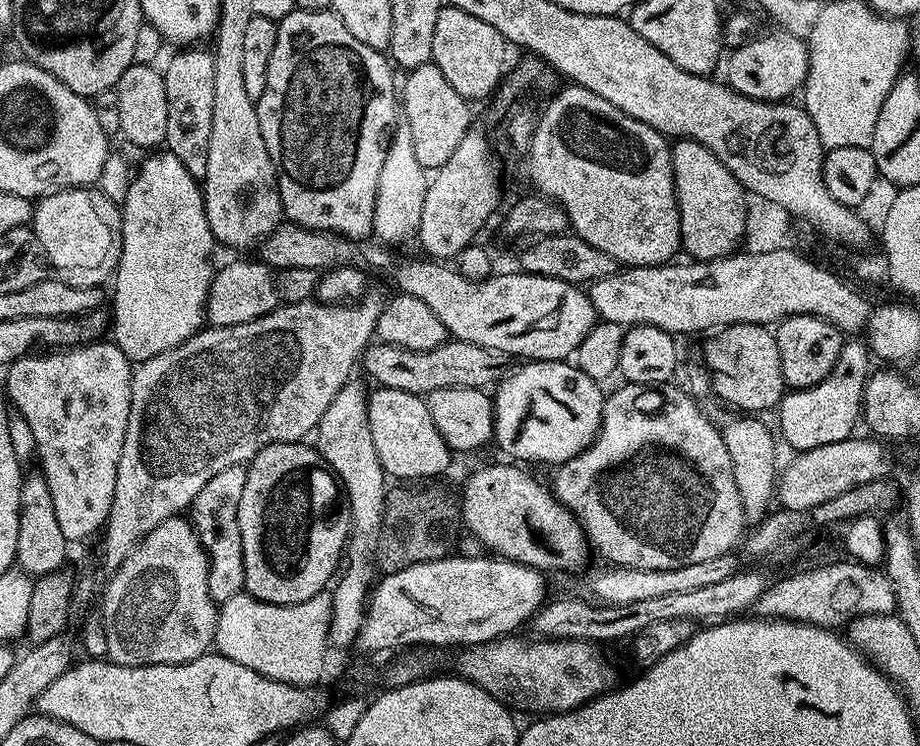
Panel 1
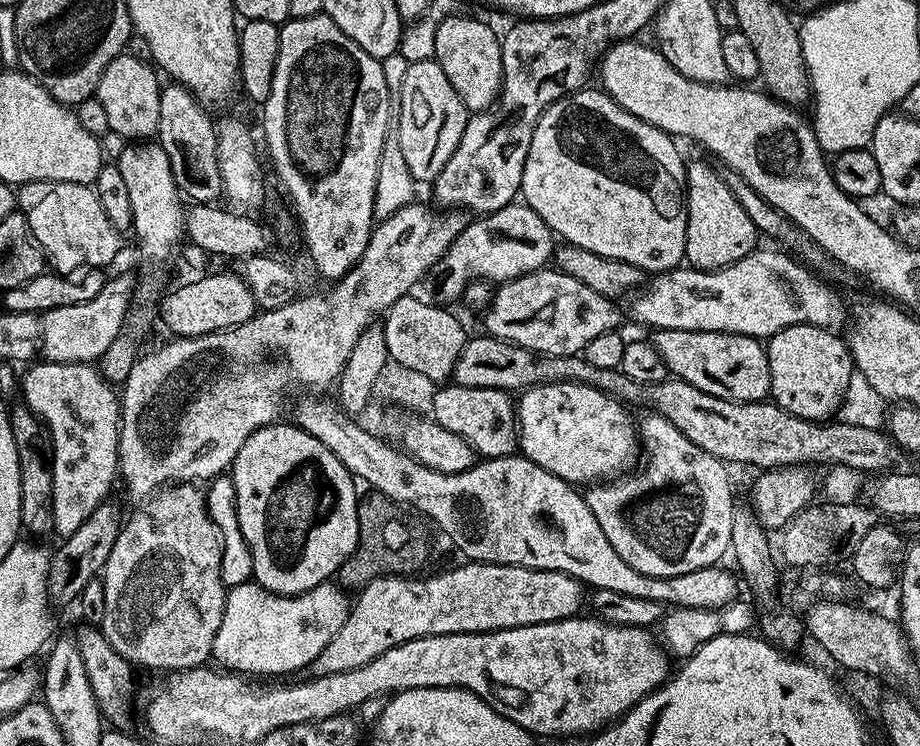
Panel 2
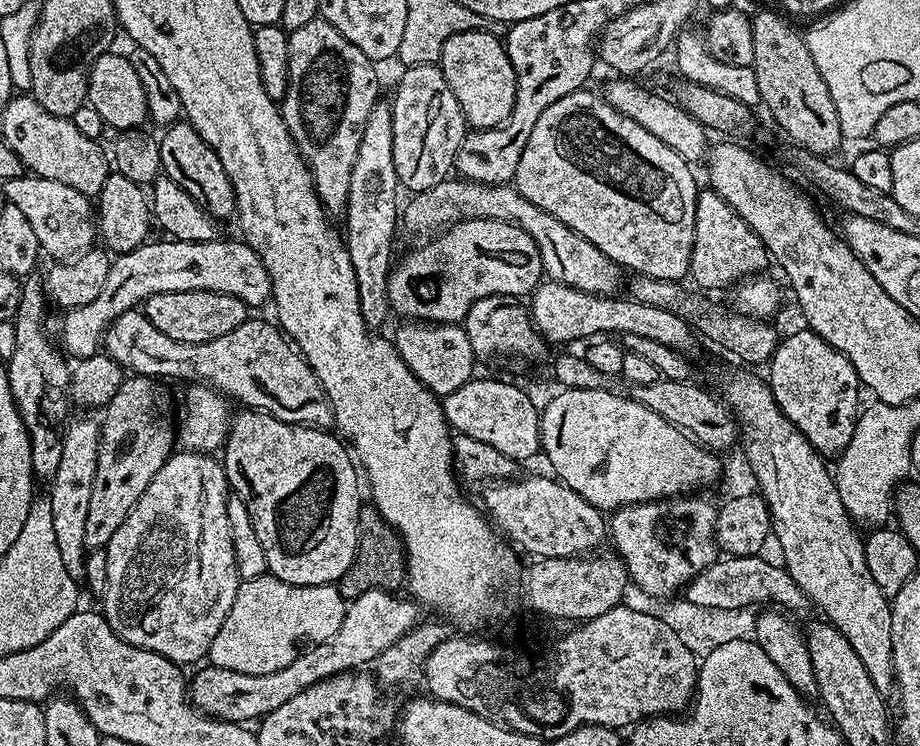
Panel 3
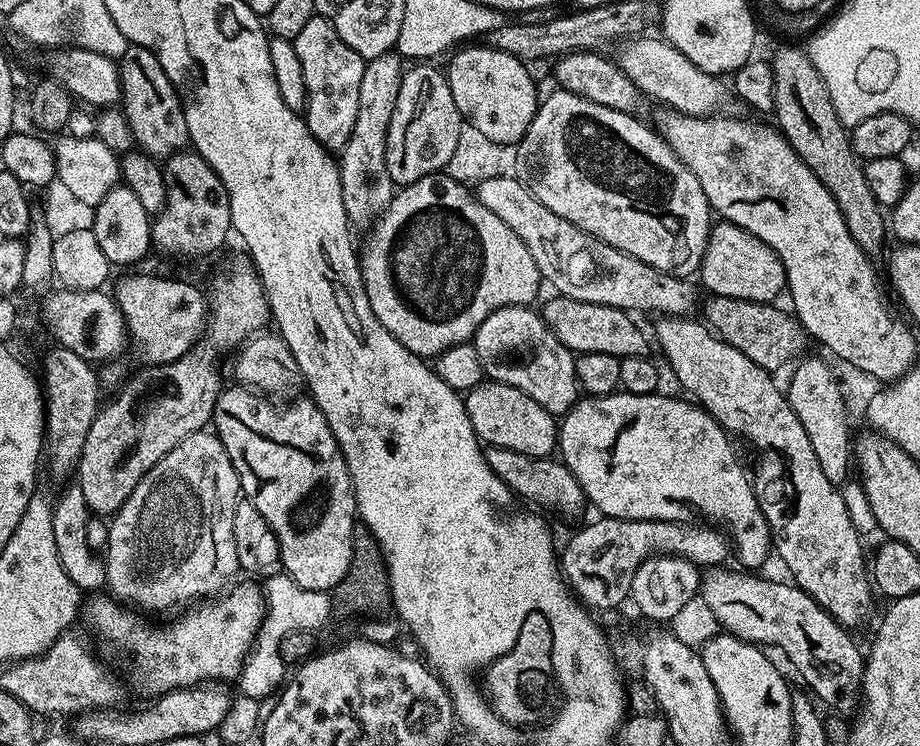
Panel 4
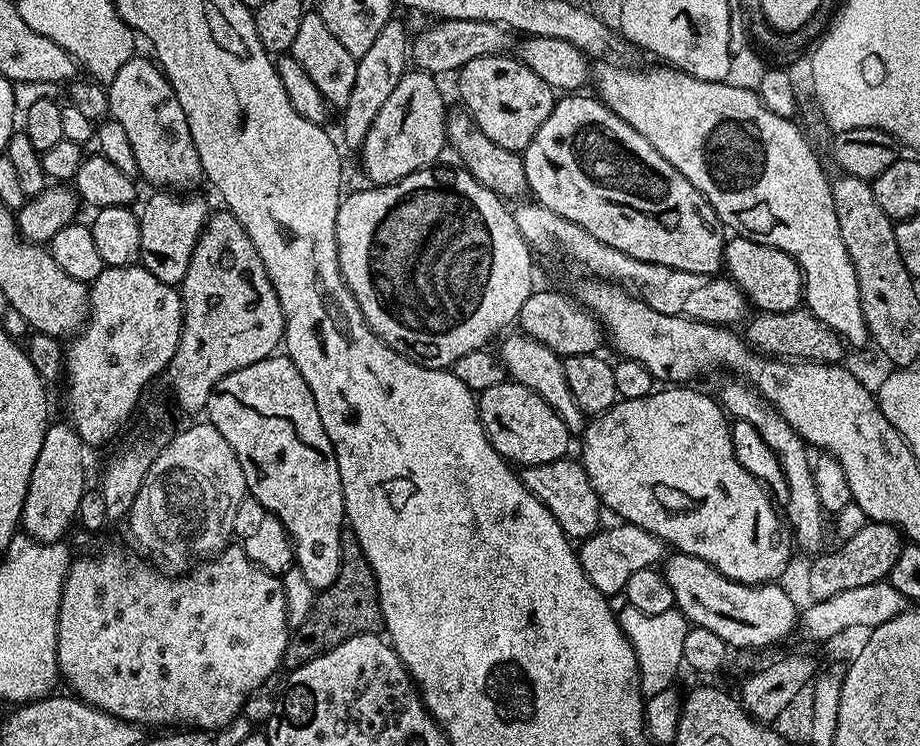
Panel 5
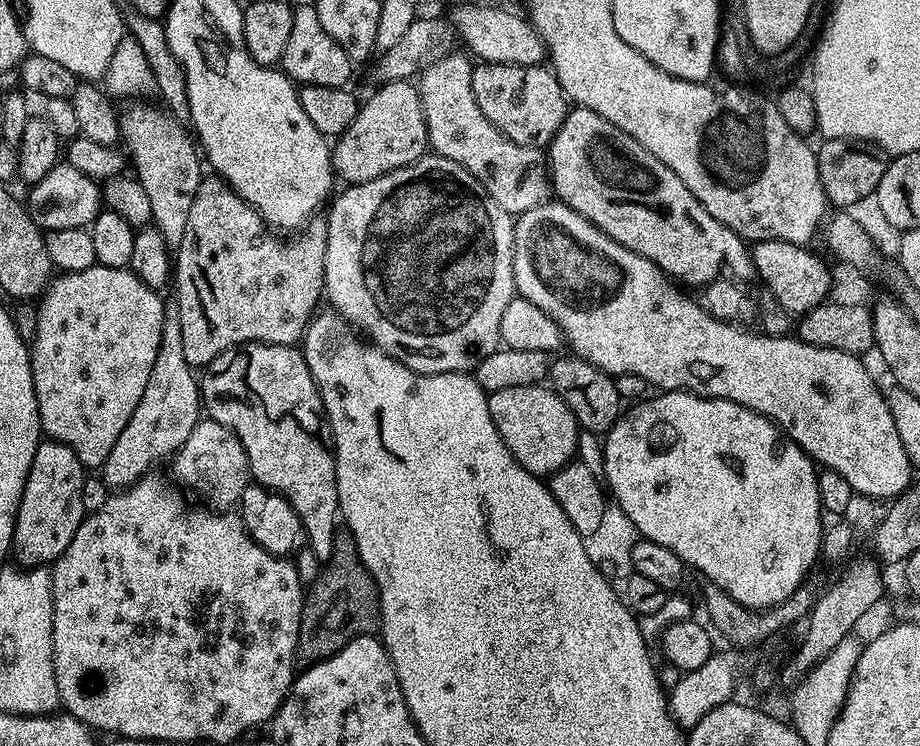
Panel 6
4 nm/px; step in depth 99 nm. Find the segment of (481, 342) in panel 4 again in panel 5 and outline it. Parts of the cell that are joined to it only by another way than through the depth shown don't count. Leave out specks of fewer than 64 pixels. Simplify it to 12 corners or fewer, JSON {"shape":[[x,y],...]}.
{"shape":[[521,332],[501,339],[500,362],[584,435],[563,359]]}

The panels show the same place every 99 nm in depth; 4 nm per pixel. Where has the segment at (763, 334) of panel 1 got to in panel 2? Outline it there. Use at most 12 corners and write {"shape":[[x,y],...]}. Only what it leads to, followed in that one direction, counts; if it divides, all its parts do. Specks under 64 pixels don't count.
{"shape":[[658,328],[675,379],[739,404],[769,399],[768,349],[733,332]]}

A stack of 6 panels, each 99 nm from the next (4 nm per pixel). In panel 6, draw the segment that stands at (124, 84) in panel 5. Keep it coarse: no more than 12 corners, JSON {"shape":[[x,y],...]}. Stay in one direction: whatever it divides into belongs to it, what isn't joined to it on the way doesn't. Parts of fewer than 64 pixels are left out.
{"shape":[[163,107],[119,117],[153,227],[180,248],[204,179],[187,127]]}

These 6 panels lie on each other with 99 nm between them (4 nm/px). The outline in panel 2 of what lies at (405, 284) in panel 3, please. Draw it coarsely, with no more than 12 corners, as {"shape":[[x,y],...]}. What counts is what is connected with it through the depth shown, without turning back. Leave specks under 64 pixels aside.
{"shape":[[523,202],[473,219],[444,254],[440,292],[503,282],[553,259]]}

